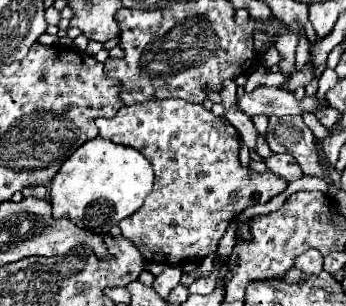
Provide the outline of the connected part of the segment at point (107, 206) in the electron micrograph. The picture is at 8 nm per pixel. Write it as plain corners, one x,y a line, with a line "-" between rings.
96,137
76,149
52,179
52,217
68,217
80,229
90,233
108,233
114,225
142,207
144,197
152,191
152,183
152,165
148,165
148,159
142,153
136,153
132,147
122,147
108,139

